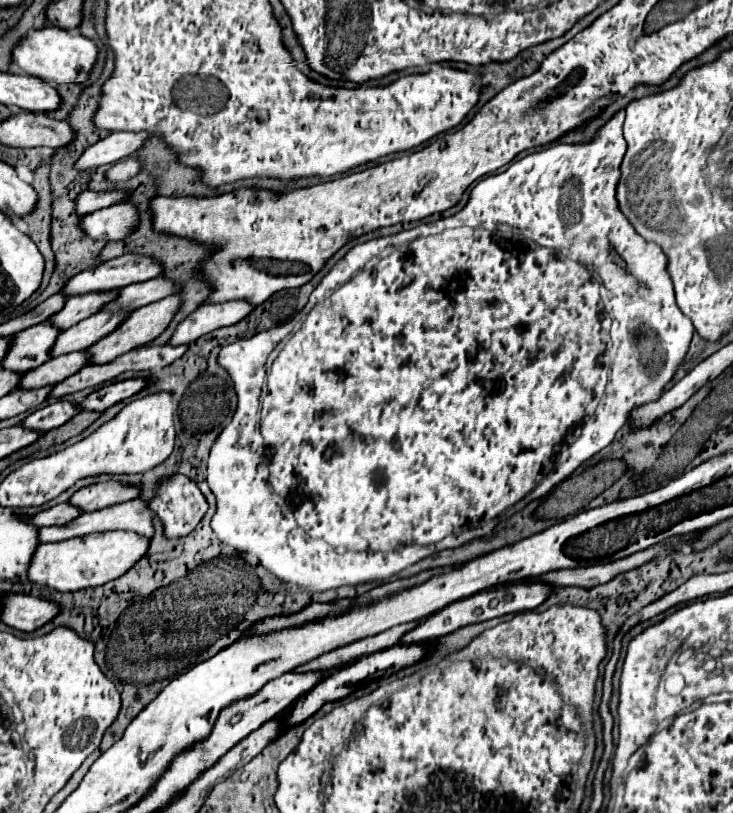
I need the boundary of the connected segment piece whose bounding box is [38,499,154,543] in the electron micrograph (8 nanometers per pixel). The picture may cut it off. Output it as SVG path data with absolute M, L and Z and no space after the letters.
M132 499L132 501L124 501L124 503L118 503L118 505L112 505L108 509L100 509L100 511L92 511L92 513L82 513L80 517L72 519L66 525L60 525L60 527L56 527L56 525L54 527L40 527L38 529L38 541L40 543L64 541L64 539L84 537L84 535L90 535L90 533L104 533L104 531L134 531L140 537L150 539L154 535L154 529L152 529L152 521L150 521L152 513L148 511L146 505L148 503L142 501L142 499Z

